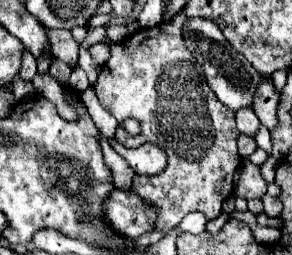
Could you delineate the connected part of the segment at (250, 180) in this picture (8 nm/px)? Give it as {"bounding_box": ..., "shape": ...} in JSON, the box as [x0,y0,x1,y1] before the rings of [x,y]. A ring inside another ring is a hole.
{"bounding_box":[236,162,266,200],"shape":[[[244,162],[240,172],[236,174],[236,196],[242,196],[246,200],[250,198],[262,198],[266,194],[266,180],[260,172],[258,164]]]}

